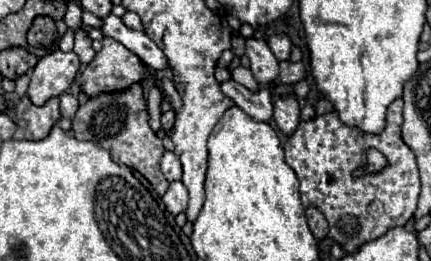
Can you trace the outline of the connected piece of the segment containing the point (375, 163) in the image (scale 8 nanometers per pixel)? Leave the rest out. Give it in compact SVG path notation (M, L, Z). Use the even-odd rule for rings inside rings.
M369 150L369 152L367 152L367 162L369 162L369 166L367 166L365 170L357 170L355 176L363 174L363 172L377 172L377 170L381 170L381 168L387 164L387 160L383 158L383 154L377 152L377 150Z

